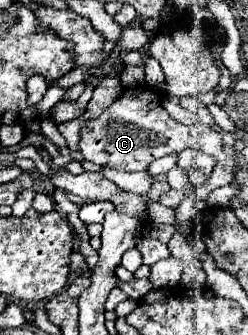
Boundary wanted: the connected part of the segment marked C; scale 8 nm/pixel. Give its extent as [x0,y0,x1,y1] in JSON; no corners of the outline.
[79,87,225,171]

